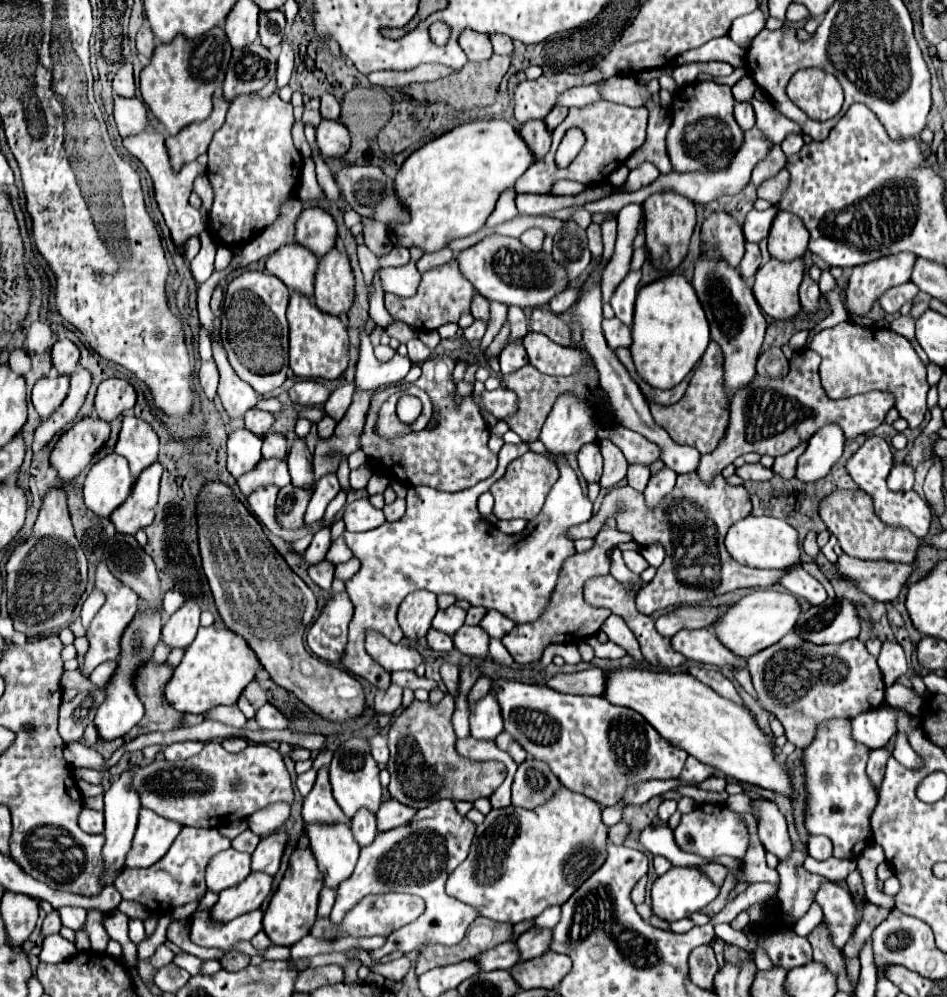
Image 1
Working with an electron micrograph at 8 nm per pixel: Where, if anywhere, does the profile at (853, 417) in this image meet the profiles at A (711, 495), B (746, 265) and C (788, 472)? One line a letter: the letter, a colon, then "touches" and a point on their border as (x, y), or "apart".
A: touches (704, 480)
B: apart
C: touches (791, 450)

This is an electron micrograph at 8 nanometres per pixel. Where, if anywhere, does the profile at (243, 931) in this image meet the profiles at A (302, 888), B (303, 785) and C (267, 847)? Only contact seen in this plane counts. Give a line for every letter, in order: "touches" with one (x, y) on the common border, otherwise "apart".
A: touches (261, 922)
B: apart
C: apart

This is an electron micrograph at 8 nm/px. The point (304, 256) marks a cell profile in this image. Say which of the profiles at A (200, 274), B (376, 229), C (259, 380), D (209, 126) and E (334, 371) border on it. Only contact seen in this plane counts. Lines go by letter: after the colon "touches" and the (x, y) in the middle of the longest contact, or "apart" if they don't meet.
A: apart
B: apart
C: touches (279, 279)
D: apart
E: touches (303, 295)

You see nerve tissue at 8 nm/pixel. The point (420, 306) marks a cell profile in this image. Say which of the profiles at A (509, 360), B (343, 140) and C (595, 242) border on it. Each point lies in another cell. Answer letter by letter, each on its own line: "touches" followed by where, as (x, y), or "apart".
A: apart
B: apart
C: apart

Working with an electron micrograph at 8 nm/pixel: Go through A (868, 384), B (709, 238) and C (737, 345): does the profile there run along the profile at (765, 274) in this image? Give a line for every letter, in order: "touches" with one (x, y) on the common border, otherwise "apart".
A: apart
B: apart
C: touches (756, 299)

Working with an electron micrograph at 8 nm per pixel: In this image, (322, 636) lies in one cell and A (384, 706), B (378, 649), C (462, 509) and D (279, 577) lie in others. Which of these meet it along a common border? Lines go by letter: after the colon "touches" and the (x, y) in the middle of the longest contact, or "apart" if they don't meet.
A: apart
B: apart
C: touches (348, 623)
D: touches (324, 659)

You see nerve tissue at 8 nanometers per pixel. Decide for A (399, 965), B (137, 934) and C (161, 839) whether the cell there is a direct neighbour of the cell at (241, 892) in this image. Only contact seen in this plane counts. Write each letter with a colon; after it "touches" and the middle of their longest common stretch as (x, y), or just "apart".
A: apart
B: apart
C: apart

